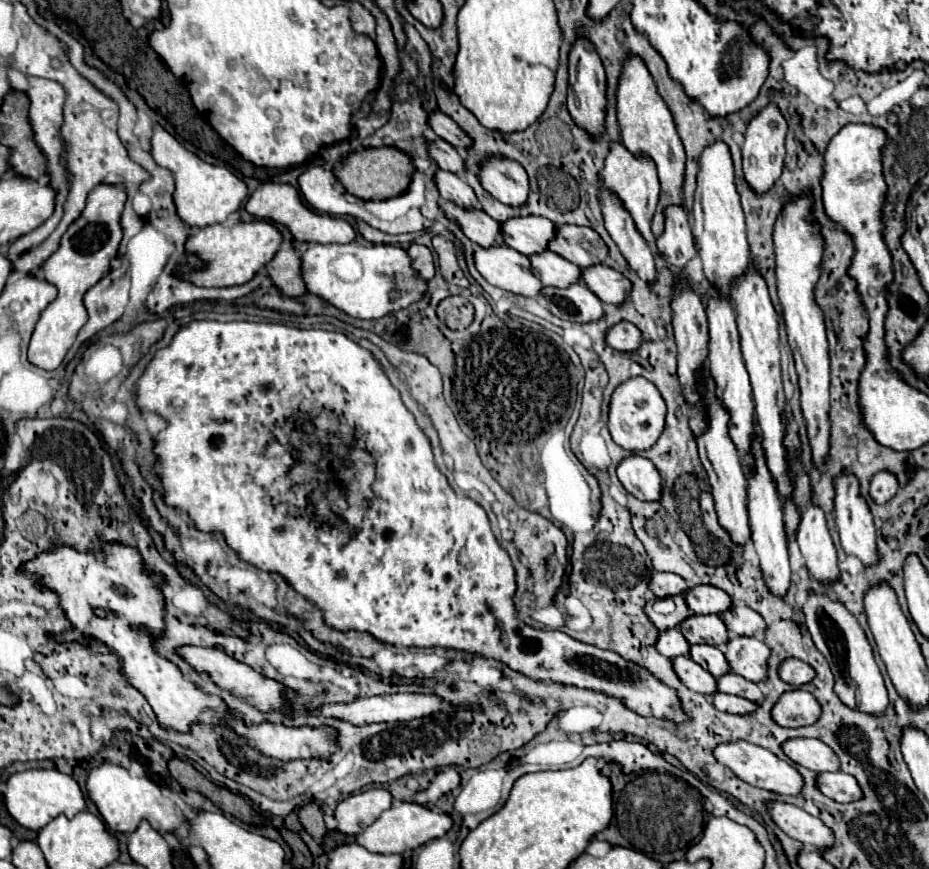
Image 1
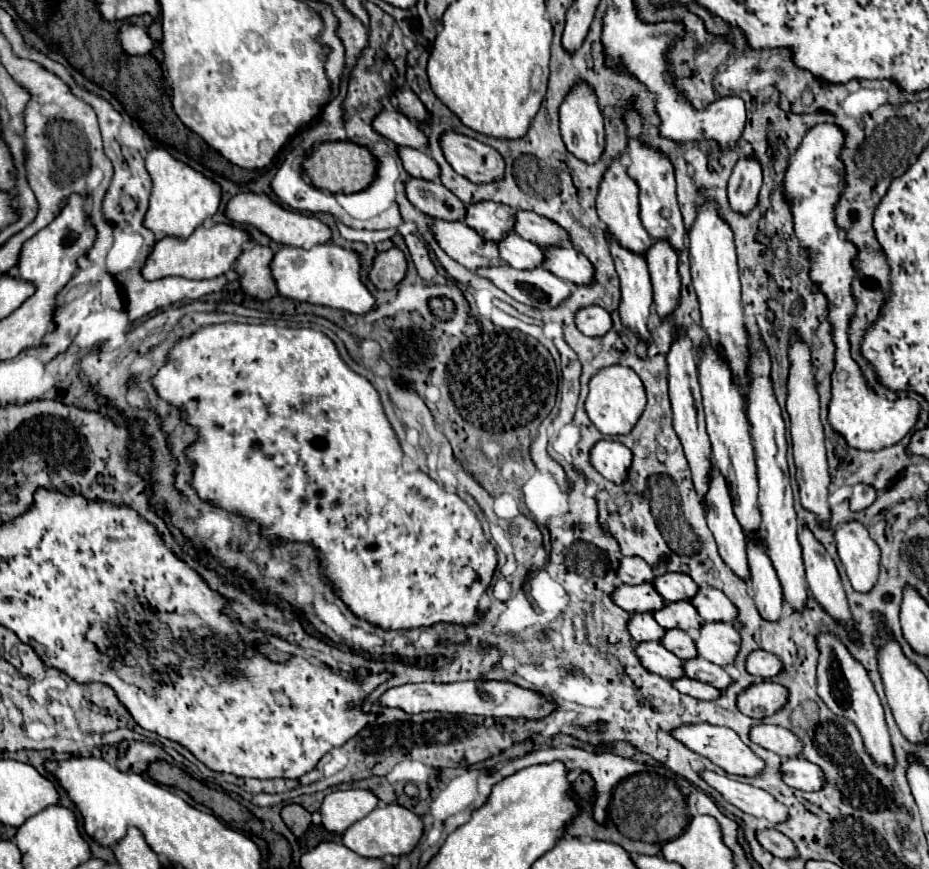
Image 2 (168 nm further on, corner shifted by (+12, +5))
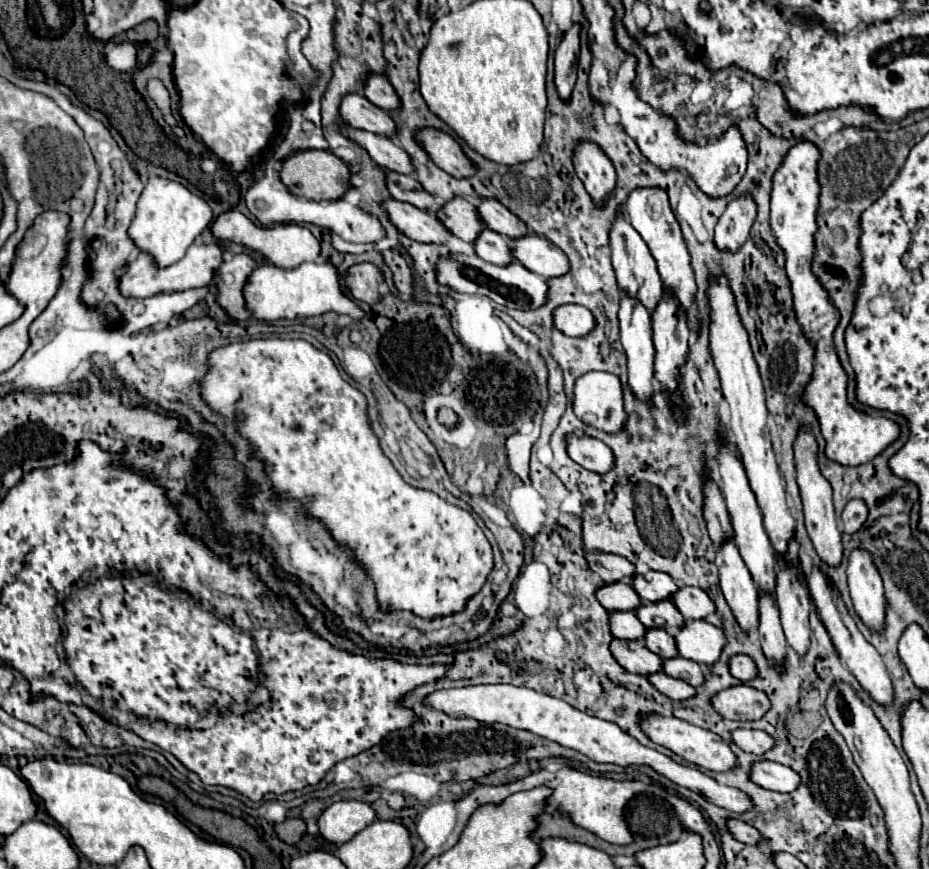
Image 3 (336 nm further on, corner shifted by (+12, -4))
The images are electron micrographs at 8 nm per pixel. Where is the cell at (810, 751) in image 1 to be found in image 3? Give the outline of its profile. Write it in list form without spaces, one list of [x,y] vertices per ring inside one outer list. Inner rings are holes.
[[[736,729],[732,733],[732,739],[742,751],[754,755],[764,755],[774,747],[774,739],[766,731],[756,731],[756,729]]]

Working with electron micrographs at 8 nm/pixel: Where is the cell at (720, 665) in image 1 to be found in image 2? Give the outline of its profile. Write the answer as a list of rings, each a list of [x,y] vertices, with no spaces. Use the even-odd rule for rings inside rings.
[[[676,628],[666,630],[664,632],[664,638],[660,642],[662,642],[662,646],[666,650],[670,650],[672,654],[676,654],[680,660],[690,660],[690,658],[696,658],[698,656],[696,646],[694,646],[694,640],[684,630],[676,630]]]

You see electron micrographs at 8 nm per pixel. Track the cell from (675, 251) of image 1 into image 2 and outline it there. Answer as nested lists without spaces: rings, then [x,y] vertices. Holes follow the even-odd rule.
[[[658,240],[646,252],[646,262],[654,286],[654,306],[660,318],[666,318],[676,310],[680,302],[680,274],[678,274],[678,254],[668,242]]]

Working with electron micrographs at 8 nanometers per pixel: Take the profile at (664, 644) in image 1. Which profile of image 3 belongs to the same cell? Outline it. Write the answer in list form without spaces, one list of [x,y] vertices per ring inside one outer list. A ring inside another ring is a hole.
[[[632,611],[610,613],[610,631],[616,639],[624,639],[624,641],[640,641],[646,635],[646,627]]]

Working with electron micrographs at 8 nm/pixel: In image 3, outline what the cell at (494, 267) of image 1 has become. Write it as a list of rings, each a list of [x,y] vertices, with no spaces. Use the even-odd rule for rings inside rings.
[[[388,199],[384,207],[388,207],[388,215],[398,231],[414,241],[446,245],[452,239],[452,233],[436,215],[428,215],[418,207],[410,203],[400,203],[396,199]]]

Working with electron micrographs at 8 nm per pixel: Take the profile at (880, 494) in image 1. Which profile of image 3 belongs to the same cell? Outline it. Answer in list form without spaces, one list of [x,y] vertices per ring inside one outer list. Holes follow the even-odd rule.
[[[852,499],[846,507],[844,507],[844,513],[842,513],[842,531],[844,533],[856,533],[864,521],[868,517],[868,507],[862,499]]]

